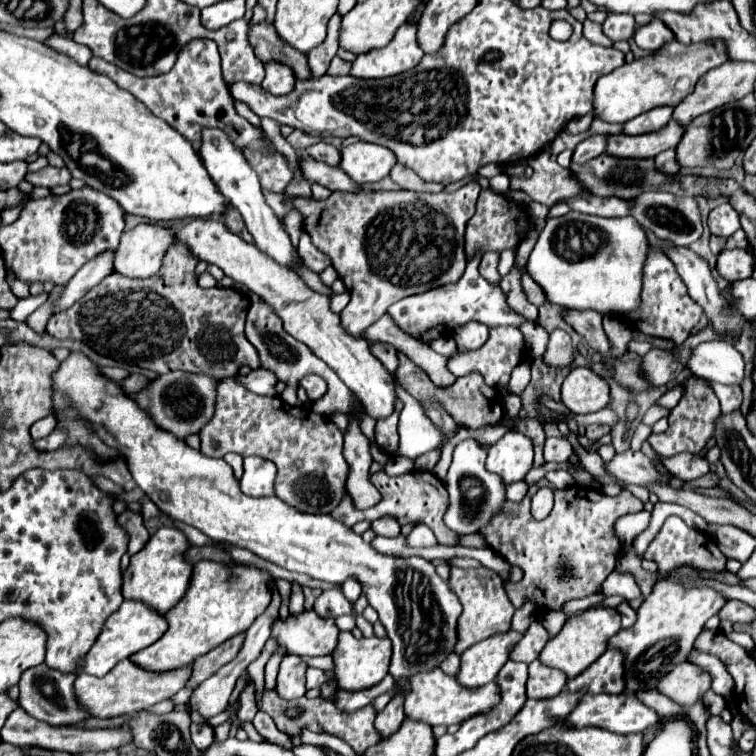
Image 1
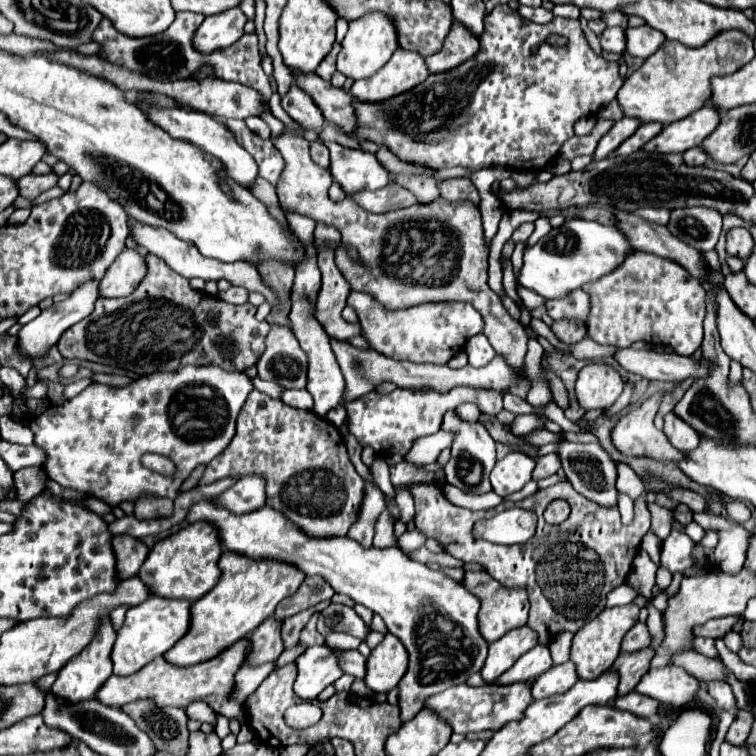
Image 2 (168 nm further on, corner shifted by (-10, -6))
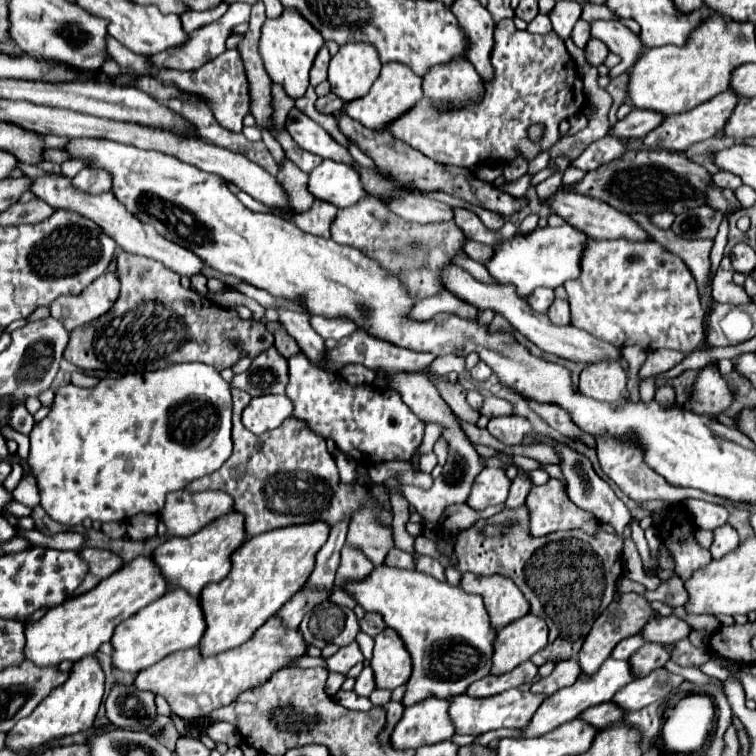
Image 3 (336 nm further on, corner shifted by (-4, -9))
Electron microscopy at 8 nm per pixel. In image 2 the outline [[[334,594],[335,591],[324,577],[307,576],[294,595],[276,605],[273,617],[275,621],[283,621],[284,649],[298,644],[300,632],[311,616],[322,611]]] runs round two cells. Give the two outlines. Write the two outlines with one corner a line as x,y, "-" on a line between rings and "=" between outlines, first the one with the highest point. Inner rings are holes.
307,576
294,595
285,598
276,605
273,617
275,621
284,621
284,619
305,611
319,602
330,602
330,598
334,594
335,591
324,577
=
327,601
319,602
317,605
307,608
294,616
284,619
282,623
282,640
284,640
284,649
295,646
300,641
300,632
310,620
314,613
319,613
328,605

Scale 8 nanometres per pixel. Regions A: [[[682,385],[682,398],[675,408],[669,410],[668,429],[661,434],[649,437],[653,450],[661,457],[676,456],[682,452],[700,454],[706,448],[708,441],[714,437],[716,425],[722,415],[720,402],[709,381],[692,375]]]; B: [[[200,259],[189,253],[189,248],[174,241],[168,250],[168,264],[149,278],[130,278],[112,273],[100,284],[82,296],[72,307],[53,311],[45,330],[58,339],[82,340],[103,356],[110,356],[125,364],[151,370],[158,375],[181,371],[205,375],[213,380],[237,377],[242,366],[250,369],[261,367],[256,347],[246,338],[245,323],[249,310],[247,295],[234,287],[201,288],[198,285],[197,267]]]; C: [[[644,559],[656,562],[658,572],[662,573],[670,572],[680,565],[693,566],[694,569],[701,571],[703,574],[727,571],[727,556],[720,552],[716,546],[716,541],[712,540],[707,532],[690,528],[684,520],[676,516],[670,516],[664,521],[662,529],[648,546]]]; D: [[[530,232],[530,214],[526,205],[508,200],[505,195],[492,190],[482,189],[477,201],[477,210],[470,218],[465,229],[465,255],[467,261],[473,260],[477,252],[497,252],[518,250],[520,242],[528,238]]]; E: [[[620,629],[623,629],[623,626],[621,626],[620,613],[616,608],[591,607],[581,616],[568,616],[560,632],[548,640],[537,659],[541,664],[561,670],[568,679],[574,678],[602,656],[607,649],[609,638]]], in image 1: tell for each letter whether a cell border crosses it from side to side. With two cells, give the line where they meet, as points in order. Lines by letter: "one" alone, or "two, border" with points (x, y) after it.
A: one
B: one
C: one
D: one
E: one

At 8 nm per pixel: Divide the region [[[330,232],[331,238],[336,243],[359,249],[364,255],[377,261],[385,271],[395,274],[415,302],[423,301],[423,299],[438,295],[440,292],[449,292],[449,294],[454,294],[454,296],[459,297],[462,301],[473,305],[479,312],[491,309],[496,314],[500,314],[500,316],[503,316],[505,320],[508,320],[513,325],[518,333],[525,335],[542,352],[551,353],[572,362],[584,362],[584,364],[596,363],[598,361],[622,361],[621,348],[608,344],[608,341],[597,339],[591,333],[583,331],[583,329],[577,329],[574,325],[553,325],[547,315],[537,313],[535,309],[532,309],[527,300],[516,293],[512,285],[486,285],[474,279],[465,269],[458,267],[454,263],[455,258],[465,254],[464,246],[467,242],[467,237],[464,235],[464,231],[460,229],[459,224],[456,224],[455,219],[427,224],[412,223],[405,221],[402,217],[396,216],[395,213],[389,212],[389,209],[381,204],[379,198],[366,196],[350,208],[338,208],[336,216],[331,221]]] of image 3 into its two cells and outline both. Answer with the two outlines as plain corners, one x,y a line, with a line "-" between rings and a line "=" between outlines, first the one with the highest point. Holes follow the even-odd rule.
366,196
350,208
339,209
331,221
331,238
336,243
348,245
362,251
395,274
415,302
447,292
442,282
443,269
455,262
457,256
465,254
467,237
455,219
427,224
405,221
381,204
374,196
=
449,264
443,269
442,282
449,294
459,297
462,301
473,305
479,312
491,309
503,316
521,335
525,335
542,352
554,354
557,357
572,362
596,363
598,361
622,361
621,348
608,344
608,341
597,339
591,333
577,329
574,325
556,326
549,321
547,315
537,313
523,297
520,297
512,285
486,285
474,279
465,269
457,264

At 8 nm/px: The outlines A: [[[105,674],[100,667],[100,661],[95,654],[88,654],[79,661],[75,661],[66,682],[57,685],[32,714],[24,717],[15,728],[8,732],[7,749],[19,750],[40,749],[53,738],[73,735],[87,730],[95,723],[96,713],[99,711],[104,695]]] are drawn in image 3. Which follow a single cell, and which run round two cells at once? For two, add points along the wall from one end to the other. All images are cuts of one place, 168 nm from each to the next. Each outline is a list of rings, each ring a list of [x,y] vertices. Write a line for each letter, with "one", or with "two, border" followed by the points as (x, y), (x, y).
A: one

